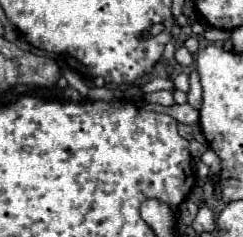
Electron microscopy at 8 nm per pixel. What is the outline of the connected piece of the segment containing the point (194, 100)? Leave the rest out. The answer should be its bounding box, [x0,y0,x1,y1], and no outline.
[187,69,201,109]

